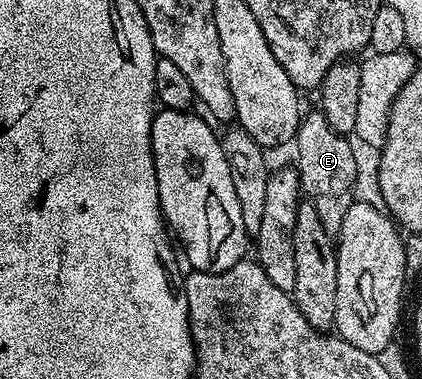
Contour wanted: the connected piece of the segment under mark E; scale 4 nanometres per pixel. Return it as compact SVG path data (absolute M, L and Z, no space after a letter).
M314 111L298 122L296 146L298 145L298 184L305 200L316 207L316 215L320 215L320 223L327 232L337 235L344 223L344 215L348 207L355 201L354 184L357 175L357 157L352 155L347 138L341 133L332 131L321 111Z

